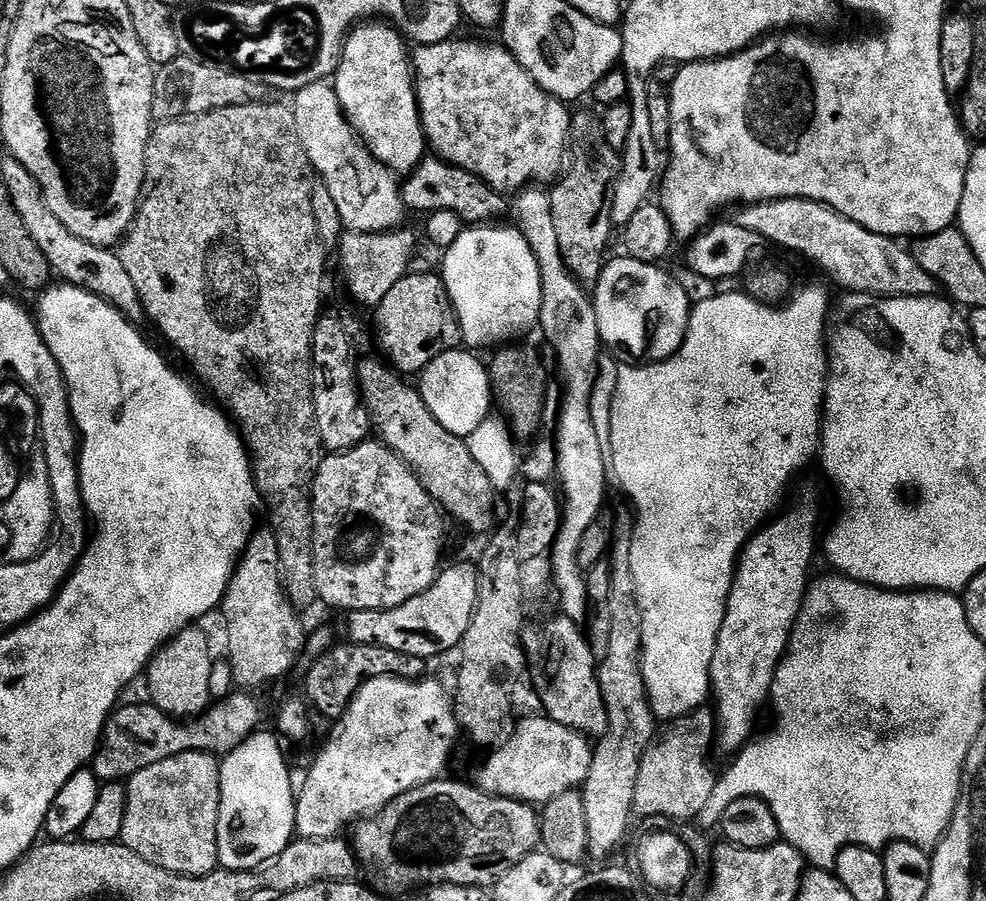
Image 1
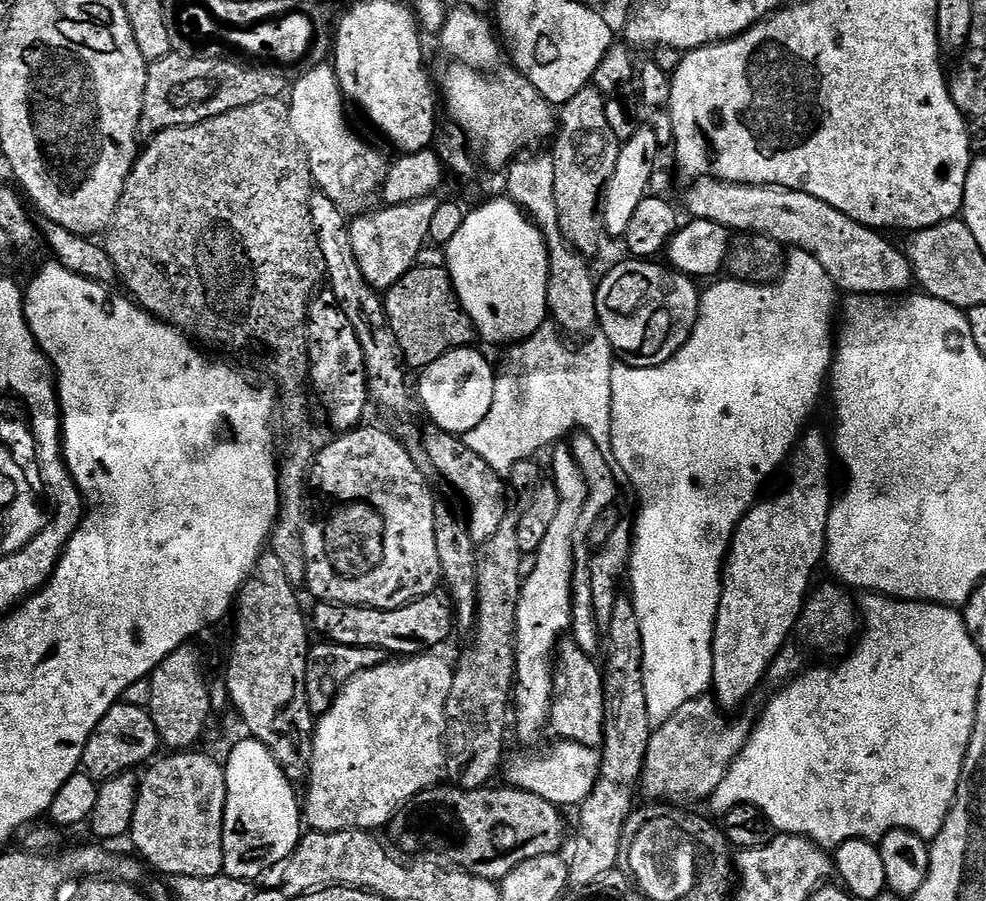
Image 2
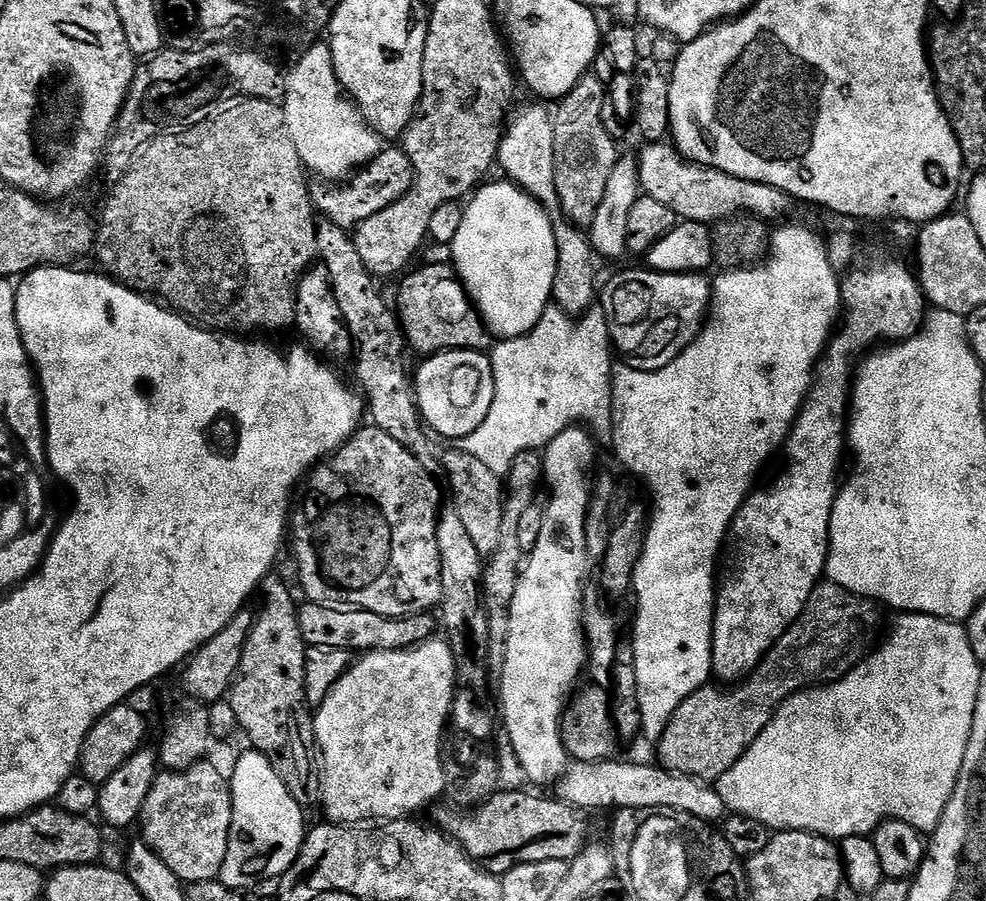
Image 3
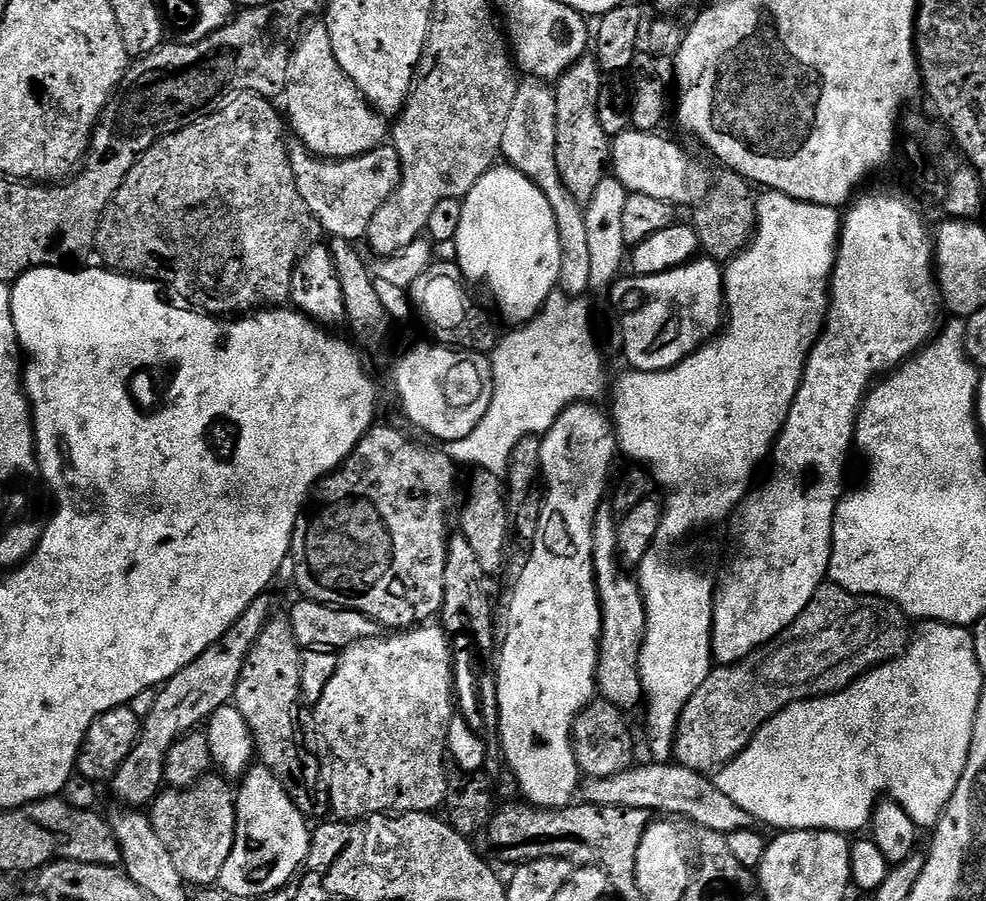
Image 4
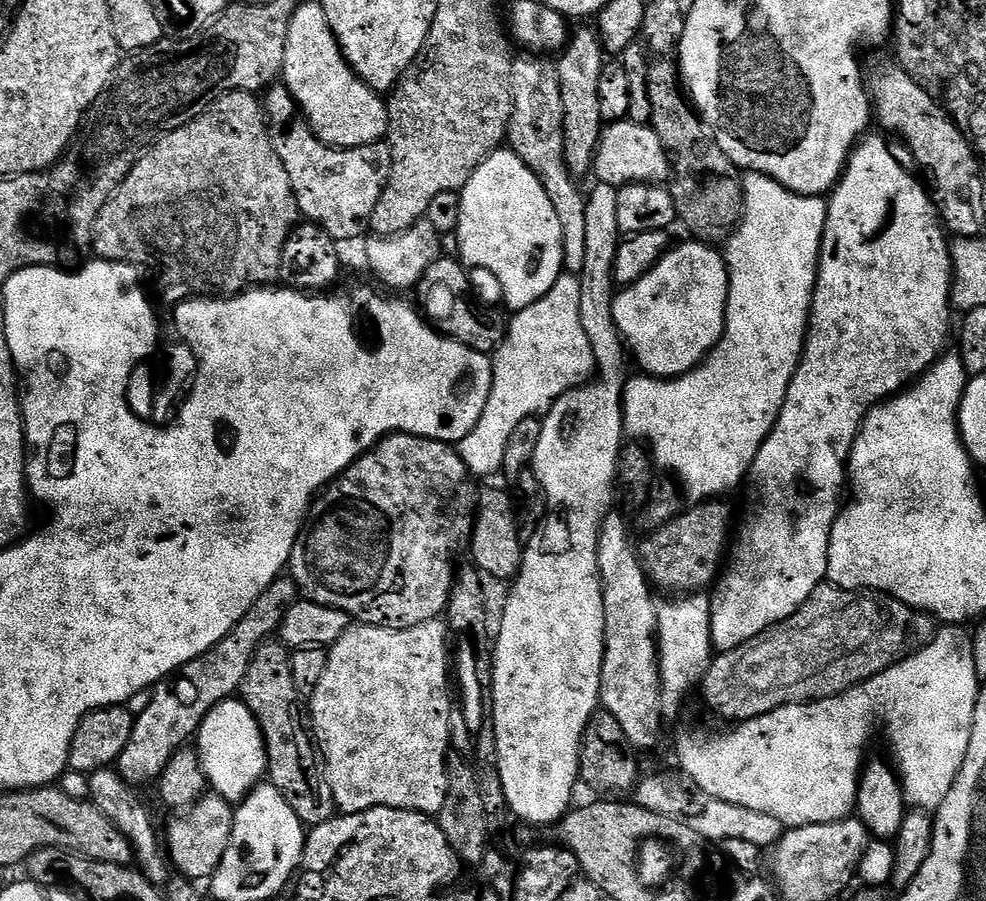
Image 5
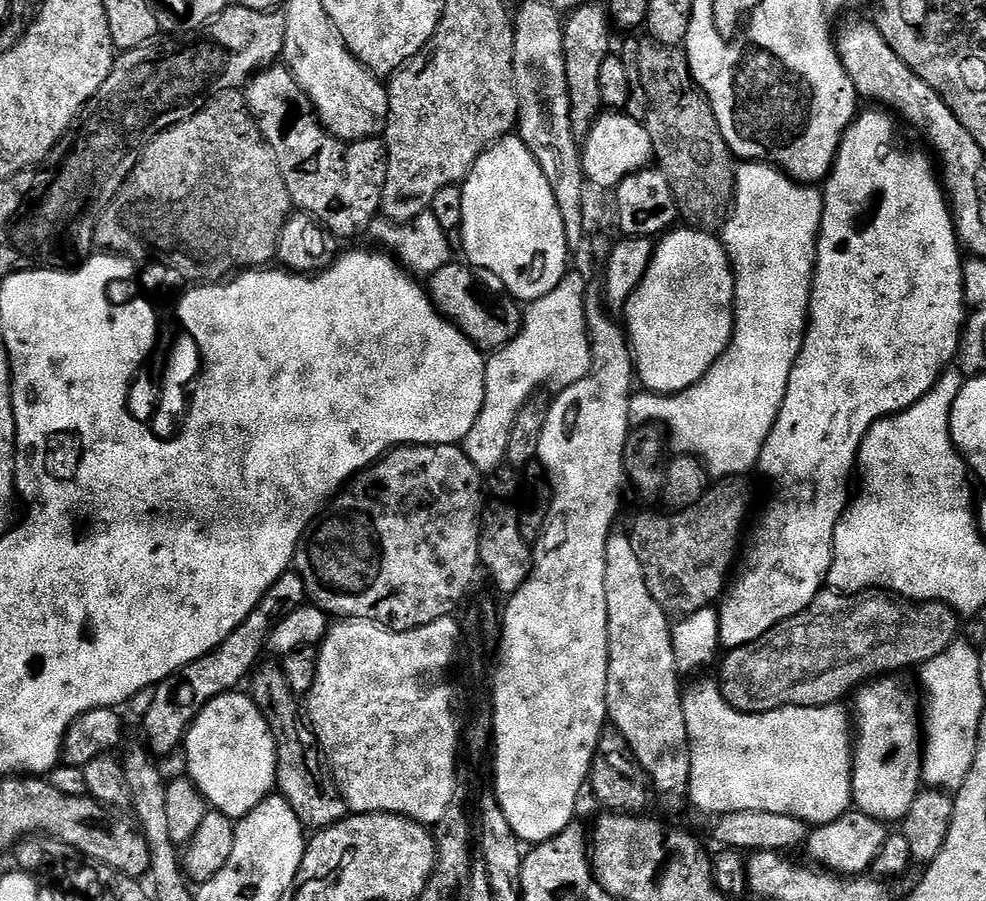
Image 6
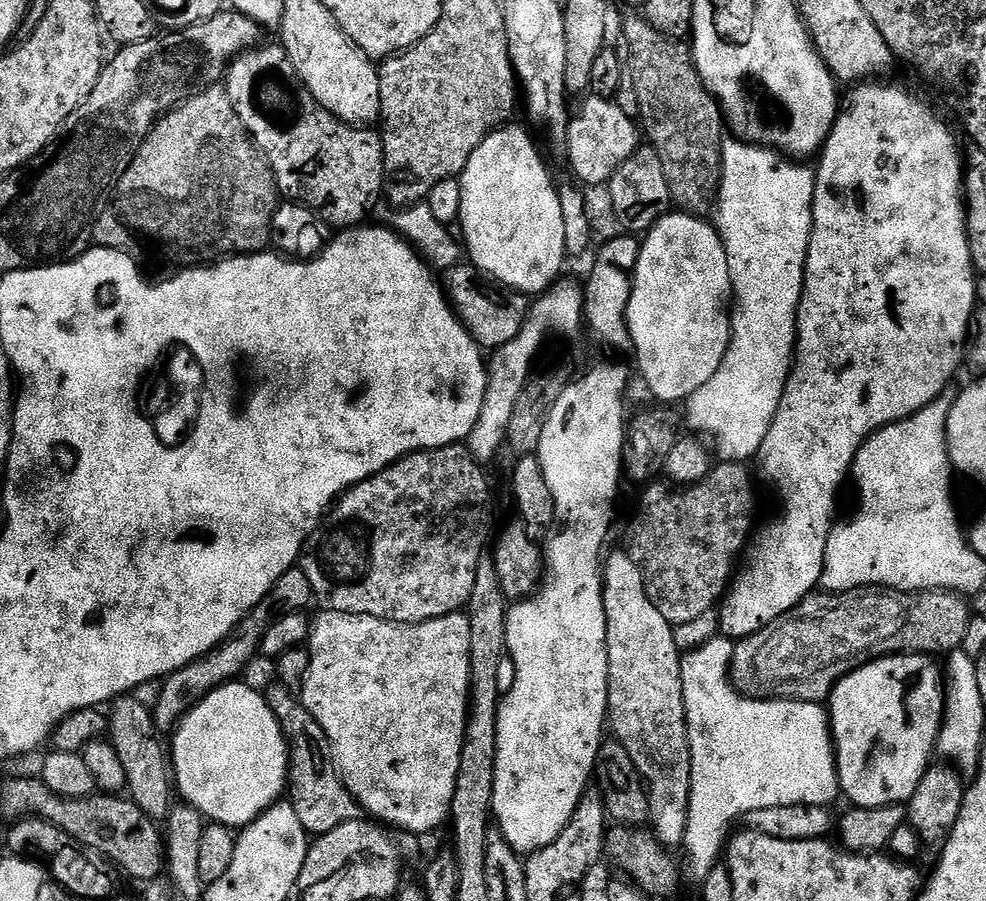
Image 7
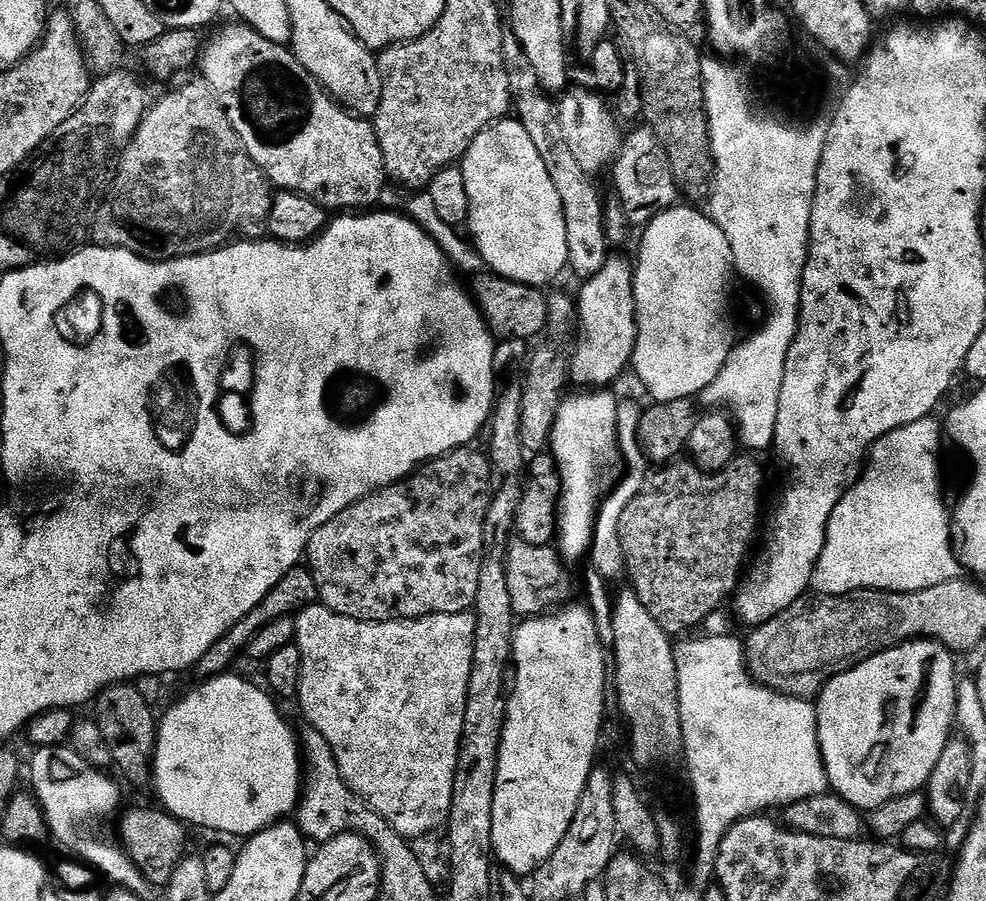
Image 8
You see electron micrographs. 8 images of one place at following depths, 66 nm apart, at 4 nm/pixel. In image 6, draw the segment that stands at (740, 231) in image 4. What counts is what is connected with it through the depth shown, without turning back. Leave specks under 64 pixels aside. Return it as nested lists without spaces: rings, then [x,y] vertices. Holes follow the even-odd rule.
[[[651,38],[645,41],[644,45],[636,48],[636,57],[638,78],[642,78],[642,91],[648,103],[642,123],[650,134],[655,163],[670,182],[679,219],[693,228],[715,229],[715,224],[717,227],[725,219],[736,191],[737,165],[732,151],[726,146],[726,138],[722,138],[722,130],[718,130],[718,118],[714,118],[704,93],[692,81],[687,52],[683,47],[662,46]]]

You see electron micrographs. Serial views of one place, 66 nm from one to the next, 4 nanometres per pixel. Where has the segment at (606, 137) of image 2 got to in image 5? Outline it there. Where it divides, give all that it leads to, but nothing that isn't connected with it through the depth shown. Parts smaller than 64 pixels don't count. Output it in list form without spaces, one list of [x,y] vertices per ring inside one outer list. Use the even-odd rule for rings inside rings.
[[[595,27],[580,28],[571,33],[566,47],[559,53],[556,73],[562,90],[564,115],[564,161],[573,176],[583,178],[593,171],[596,148],[600,144],[602,117],[598,102],[598,82],[604,73],[606,53],[600,45],[600,35]]]

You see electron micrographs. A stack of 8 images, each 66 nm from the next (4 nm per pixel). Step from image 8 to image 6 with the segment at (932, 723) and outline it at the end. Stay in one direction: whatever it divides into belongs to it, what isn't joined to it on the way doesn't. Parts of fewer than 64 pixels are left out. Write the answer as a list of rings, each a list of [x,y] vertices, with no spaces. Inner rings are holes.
[[[900,678],[873,679],[855,696],[852,803],[875,820],[903,821],[906,810],[922,791],[921,701],[919,704],[912,697]]]

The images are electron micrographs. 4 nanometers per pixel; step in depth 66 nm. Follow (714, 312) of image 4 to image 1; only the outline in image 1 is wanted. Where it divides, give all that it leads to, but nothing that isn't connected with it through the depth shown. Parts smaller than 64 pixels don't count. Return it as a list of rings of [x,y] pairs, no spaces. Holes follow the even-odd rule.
[[[624,254],[621,255],[621,260],[609,259],[604,265],[602,274],[600,275],[600,281],[594,286],[594,303],[596,306],[596,313],[598,314],[598,330],[600,331],[601,341],[605,345],[608,344],[612,348],[617,348],[622,355],[628,356],[629,361],[639,362],[640,364],[657,364],[660,360],[670,358],[677,350],[682,346],[682,342],[686,338],[686,330],[688,329],[688,317],[690,315],[690,299],[688,300],[688,292],[671,276],[668,272],[663,272],[663,267],[655,264],[647,264],[646,262],[638,262],[633,260],[631,256]]]

